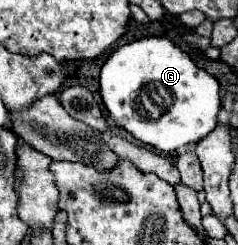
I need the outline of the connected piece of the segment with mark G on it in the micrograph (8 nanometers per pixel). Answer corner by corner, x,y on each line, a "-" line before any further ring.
146,36
120,46
102,66
100,94
104,106
118,126
126,128
136,140
150,144
160,152
174,152
182,146
200,142
218,126
218,112
222,106
218,80
206,70
198,68
196,62
168,36

